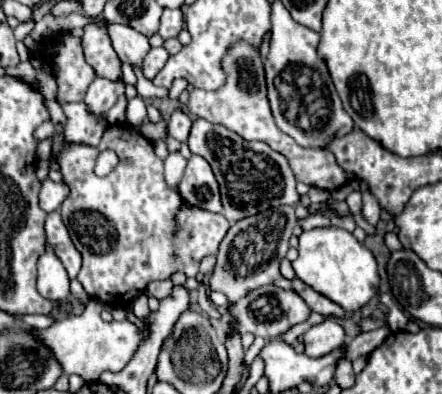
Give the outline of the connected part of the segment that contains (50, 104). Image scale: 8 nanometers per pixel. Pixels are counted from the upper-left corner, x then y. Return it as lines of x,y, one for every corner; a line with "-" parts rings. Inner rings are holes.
46,99
44,105
46,105
46,109
50,111
52,123
54,123
54,125
60,125
60,123
66,121
66,117
64,117
64,113
62,113
62,107
60,107
56,101
48,101
48,99

